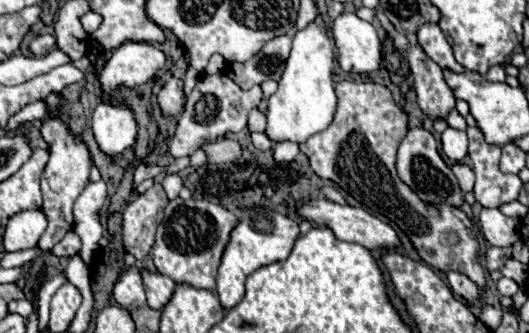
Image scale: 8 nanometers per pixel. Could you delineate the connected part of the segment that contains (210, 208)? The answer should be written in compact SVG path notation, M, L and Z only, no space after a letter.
M169 200L165 218L157 228L157 240L153 244L153 262L157 270L175 282L187 282L195 288L215 290L221 256L229 244L229 234L237 224L239 218L217 204L205 200Z

